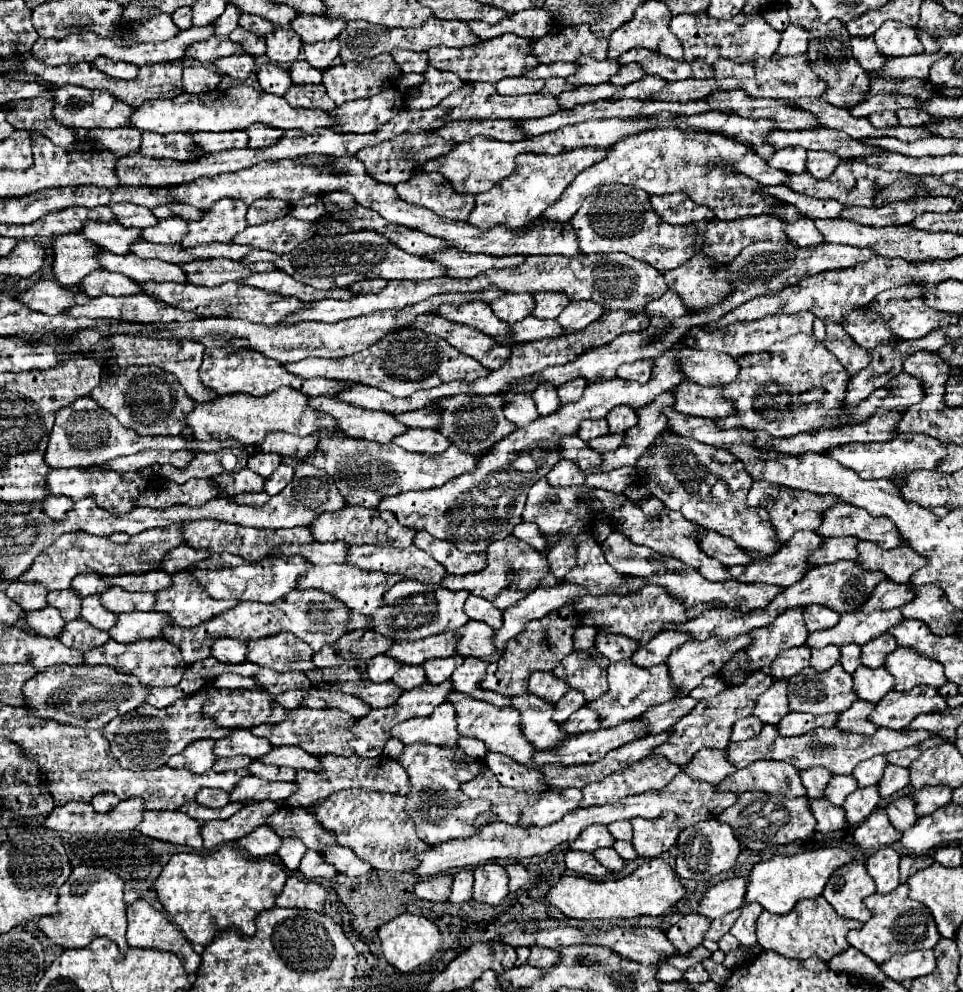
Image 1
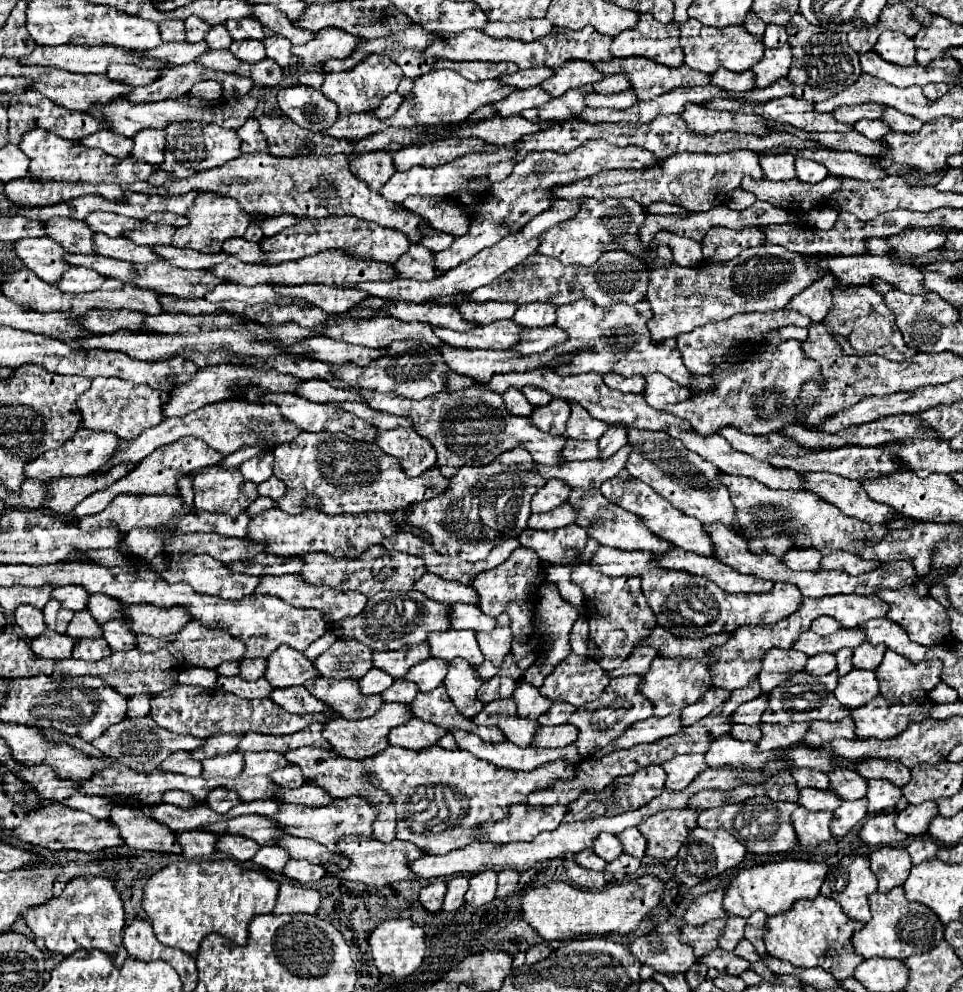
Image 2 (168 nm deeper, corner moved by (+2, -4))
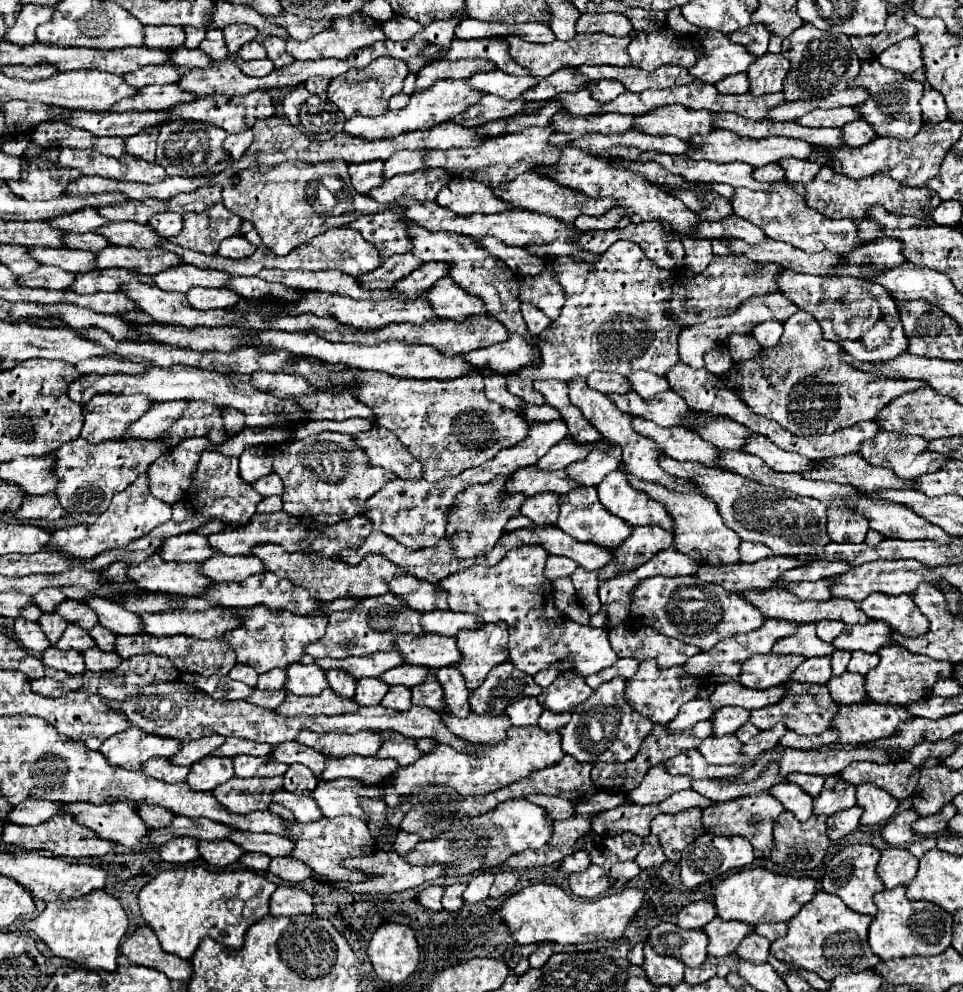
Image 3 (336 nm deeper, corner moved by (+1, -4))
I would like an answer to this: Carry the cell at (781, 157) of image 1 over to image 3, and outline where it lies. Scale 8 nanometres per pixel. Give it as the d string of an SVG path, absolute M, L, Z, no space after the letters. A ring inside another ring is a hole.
M766 164L766 166L754 170L754 178L760 182L778 182L784 178L784 170L776 164Z

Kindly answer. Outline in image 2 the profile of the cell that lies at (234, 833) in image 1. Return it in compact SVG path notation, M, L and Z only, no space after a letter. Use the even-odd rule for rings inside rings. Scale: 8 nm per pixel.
M189 830L177 836L177 842L183 848L183 856L193 860L193 858L209 858L215 852L217 838L219 836L215 834L205 834L201 830Z

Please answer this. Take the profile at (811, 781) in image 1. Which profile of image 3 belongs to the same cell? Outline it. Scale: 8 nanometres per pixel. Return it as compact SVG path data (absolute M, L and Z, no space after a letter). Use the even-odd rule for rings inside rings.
M794 772L794 774L788 774L786 778L788 782L792 784L798 784L804 792L808 792L812 798L816 798L820 792L822 792L822 786L824 786L824 776L814 776L814 774L802 774L802 772Z

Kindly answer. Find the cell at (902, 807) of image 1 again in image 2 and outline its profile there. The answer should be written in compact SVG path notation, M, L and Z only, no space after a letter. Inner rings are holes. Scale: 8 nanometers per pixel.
M923 802L921 806L907 806L903 812L899 812L895 826L909 836L921 836L929 830L929 824L935 816L937 802Z

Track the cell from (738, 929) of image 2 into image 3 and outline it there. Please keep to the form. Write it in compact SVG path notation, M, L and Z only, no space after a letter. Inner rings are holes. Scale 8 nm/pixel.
M750 932L750 936L746 936L736 950L736 954L740 958L750 960L750 962L758 962L758 964L766 962L768 952L770 952L770 942L762 936L758 936L756 932Z

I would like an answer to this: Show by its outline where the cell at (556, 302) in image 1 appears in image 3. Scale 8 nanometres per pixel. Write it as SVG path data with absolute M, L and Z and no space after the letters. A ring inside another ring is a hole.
M520 304L520 310L522 310L522 316L524 316L524 322L526 322L526 328L532 336L538 336L544 328L550 326L550 318L546 318L546 314L542 314L542 310L538 310L536 306L530 306L530 304Z

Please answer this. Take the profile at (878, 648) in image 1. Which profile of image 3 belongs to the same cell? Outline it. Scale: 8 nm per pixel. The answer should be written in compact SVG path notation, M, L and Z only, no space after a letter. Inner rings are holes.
M852 652L852 660L848 664L850 672L858 672L858 674L868 674L872 668L876 668L880 662L878 654L866 654L866 652Z

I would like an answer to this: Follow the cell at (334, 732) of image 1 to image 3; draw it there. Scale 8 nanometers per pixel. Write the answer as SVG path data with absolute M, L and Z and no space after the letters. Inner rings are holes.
M226 738L226 742L214 750L214 756L238 756L238 754L250 754L250 756L266 756L270 754L274 746L270 744L260 744L254 740L246 740L246 738Z

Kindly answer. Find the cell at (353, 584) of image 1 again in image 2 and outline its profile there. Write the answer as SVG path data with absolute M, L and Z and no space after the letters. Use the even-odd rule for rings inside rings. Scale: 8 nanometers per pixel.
M297 574L261 578L261 582L255 588L255 594L277 596L295 608L315 608L323 614L325 622L341 622L341 618L357 616L367 604L367 598L363 594L341 594L339 590L329 590L329 586L305 586L305 582L301 582L301 578L297 578Z

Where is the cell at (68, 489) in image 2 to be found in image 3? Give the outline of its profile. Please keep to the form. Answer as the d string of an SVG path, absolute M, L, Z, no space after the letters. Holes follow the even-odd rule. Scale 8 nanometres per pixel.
M50 492L50 494L42 494L42 496L26 494L22 508L14 516L16 518L58 520L58 518L66 518L66 512L62 510L62 506L58 506L58 502L54 502L54 492Z

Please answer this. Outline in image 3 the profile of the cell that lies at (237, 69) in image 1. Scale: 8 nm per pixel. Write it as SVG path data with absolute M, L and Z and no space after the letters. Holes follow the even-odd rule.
M180 46L180 48L176 48L174 50L174 64L176 66L182 66L182 68L206 68L206 66L212 66L214 64L214 60L210 60L210 58L206 58L206 54L202 54L202 50L200 48L196 48L196 50L188 50L188 48L184 48L184 46Z

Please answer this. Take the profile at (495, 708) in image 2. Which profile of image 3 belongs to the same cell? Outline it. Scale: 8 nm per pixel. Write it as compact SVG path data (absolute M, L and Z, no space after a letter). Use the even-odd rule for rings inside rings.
M470 714L468 718L442 718L444 724L464 740L474 744L498 744L506 740L506 732L512 728L506 714Z

